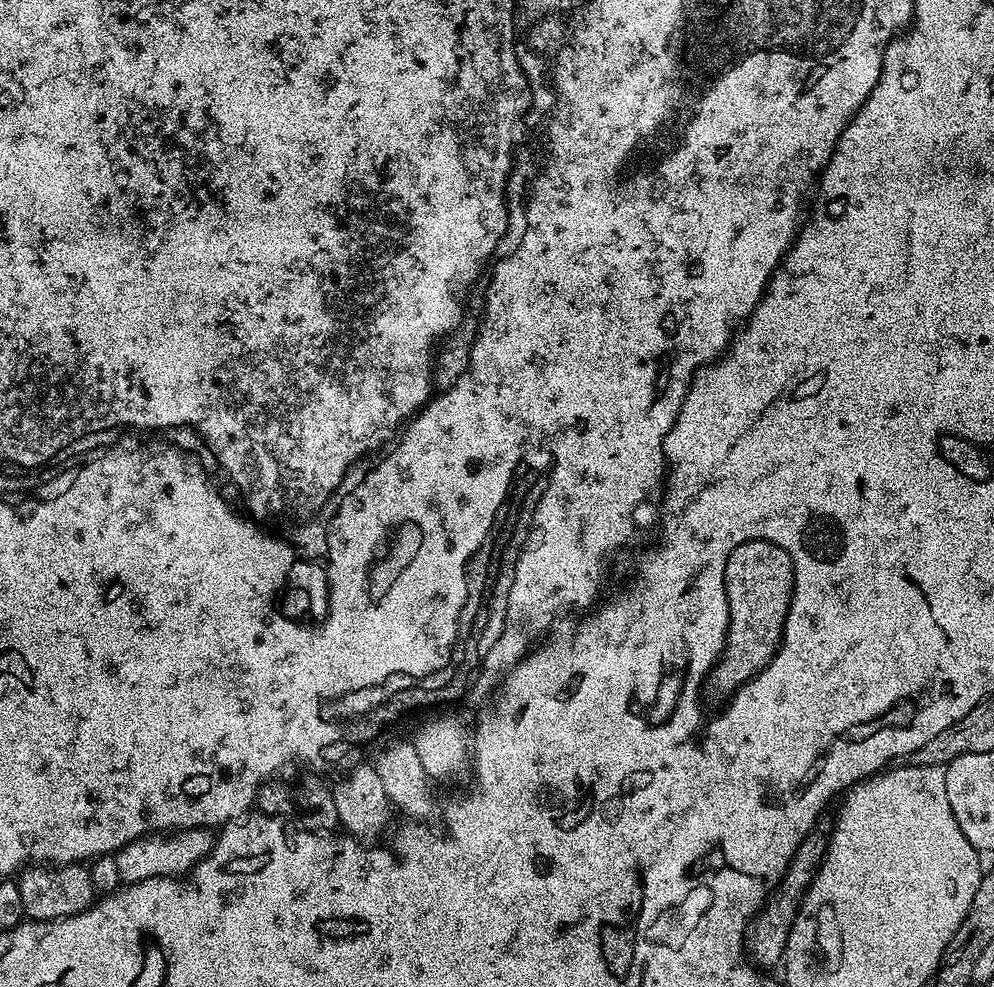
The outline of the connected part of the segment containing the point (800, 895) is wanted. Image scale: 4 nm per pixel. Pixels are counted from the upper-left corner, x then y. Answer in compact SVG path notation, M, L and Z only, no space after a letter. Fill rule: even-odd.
M814 830L798 846L786 874L778 882L771 896L768 897L768 903L760 909L758 915L752 919L748 925L748 934L746 937L746 956L757 969L772 970L772 968L781 963L784 959L786 942L790 938L790 930L794 926L794 920L814 878L820 869L820 861L824 858L824 853L828 850L828 842L825 833L820 830Z

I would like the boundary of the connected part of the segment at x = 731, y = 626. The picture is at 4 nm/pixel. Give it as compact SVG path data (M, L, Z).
M751 540L730 554L724 571L728 599L728 637L724 652L710 673L710 688L724 698L731 697L749 684L771 664L784 640L784 623L796 588L796 568L790 554L765 540Z

